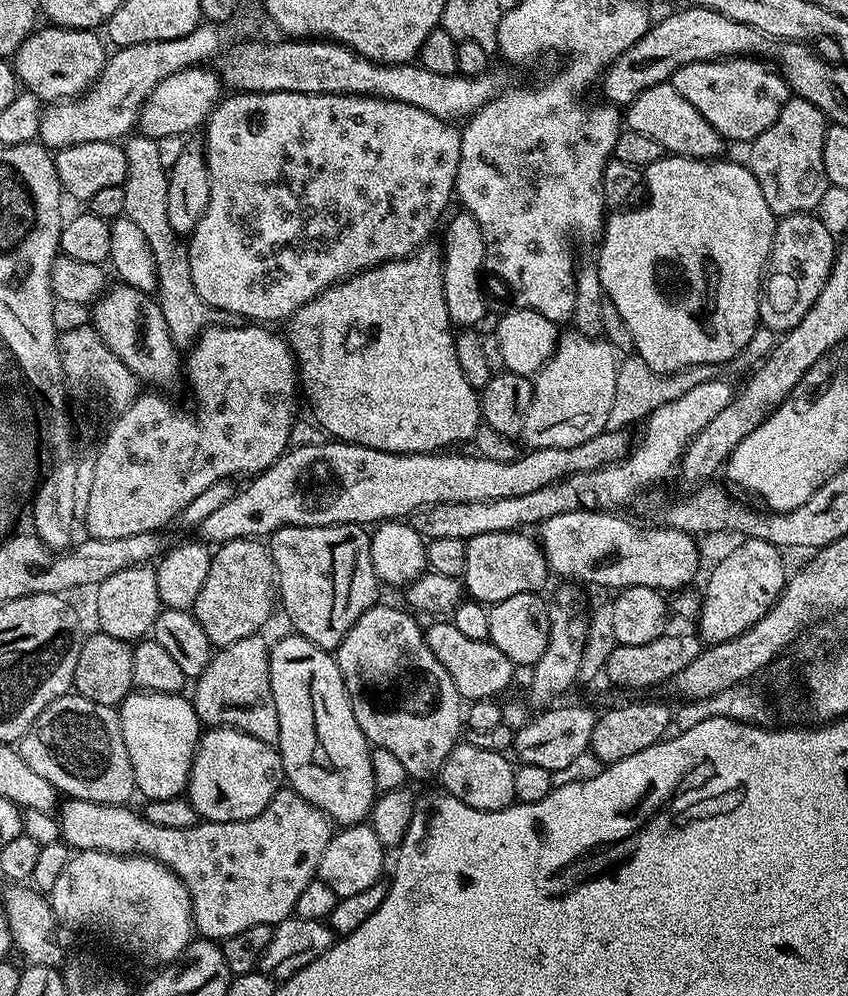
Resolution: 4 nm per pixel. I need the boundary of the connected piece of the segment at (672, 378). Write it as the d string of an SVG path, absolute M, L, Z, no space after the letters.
M628 354L619 361L616 370L616 389L614 390L614 406L610 406L610 418L607 431L618 432L627 429L627 424L639 425L647 419L658 406L666 406L666 402L674 402L686 394L686 390L694 390L700 382L715 380L721 375L722 368L718 364L699 364L682 369L681 372L655 372L646 366L641 356Z

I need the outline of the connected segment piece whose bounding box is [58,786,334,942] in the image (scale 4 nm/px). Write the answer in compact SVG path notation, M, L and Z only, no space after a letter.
M281 786L274 794L274 798L270 798L266 810L262 810L262 814L258 814L254 818L239 820L238 822L197 822L197 824L190 826L186 830L158 826L155 822L147 820L137 809L135 812L132 806L99 804L98 802L90 802L89 800L73 800L71 798L65 799L59 805L58 819L60 821L60 835L69 849L81 852L108 851L113 852L114 855L122 856L149 856L151 859L165 864L185 884L186 890L189 891L189 898L192 903L192 923L195 931L201 937L217 942L223 942L226 938L230 938L234 934L239 934L241 930L250 930L250 926L262 926L263 924L275 926L281 924L283 920L287 920L289 916L293 915L296 910L296 903L298 902L298 894L302 894L302 890L306 890L306 886L310 881L317 879L320 871L320 863L322 862L322 853L326 851L326 846L330 846L330 838L334 834L332 821L323 812L319 812L313 804L306 802L306 798L302 798L295 790L287 786Z

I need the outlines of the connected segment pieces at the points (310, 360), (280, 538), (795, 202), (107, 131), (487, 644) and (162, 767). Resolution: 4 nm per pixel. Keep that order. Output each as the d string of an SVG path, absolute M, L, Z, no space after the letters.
M425 242L410 256L400 260L388 260L359 272L347 276L345 280L338 280L326 290L322 290L310 302L293 312L286 320L288 332L286 339L292 354L296 358L298 369L298 384L302 389L302 396L308 399L312 412L316 415L315 423L319 425L329 437L346 444L361 444L374 450L387 452L439 452L460 446L463 440L471 441L480 429L482 417L480 414L480 397L477 389L472 388L466 380L462 368L458 364L458 355L455 354L454 325L446 310L446 294L444 293L444 257L441 249Z
M331 524L330 526L286 526L272 533L267 541L268 550L272 553L272 561L276 567L276 583L278 585L278 604L284 607L284 612L288 615L288 620L292 623L291 631L297 636L304 636L310 642L314 642L314 646L335 650L342 642L342 638L346 638L346 634L350 630L350 626L354 626L354 622L358 622L358 618L362 618L362 614L366 610L370 610L377 603L376 588L378 589L378 581L374 574L374 562L370 562L370 542L372 541L369 529L358 524Z
M789 98L776 121L751 140L746 167L758 178L766 206L770 206L777 218L811 213L818 202L822 202L822 194L830 187L826 166L822 164L822 146L826 142L828 125L829 121L818 106Z
M204 22L182 38L116 48L91 87L70 100L49 103L41 111L39 143L49 150L59 150L82 142L123 141L137 127L146 98L162 78L170 78L170 74L184 68L203 65L221 51L220 32L216 28L219 27L215 23Z
M450 622L432 623L436 624L427 625L424 637L430 650L434 650L434 658L438 658L446 674L450 674L450 682L454 682L461 701L491 700L499 697L499 692L512 680L512 660L506 658L506 654L502 654L502 650L498 650L498 646L494 646L489 639L466 638L466 634L461 634L458 626Z
M133 690L119 704L122 738L126 742L126 754L130 754L130 766L134 766L136 790L145 801L174 798L187 789L192 759L202 735L200 719L196 717L196 707L187 695L175 692L146 692Z

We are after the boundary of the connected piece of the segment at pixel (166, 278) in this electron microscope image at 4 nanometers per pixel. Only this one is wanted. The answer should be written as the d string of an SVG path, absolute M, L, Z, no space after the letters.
M143 134L129 137L124 144L127 156L127 178L123 182L125 195L124 215L141 227L142 234L154 253L156 266L156 301L166 320L171 340L178 350L192 347L197 337L208 327L225 327L237 323L238 318L231 312L220 311L210 306L196 290L190 278L189 266L182 262L182 248L178 246L178 234L169 224L166 211L167 173L156 157L157 141Z

